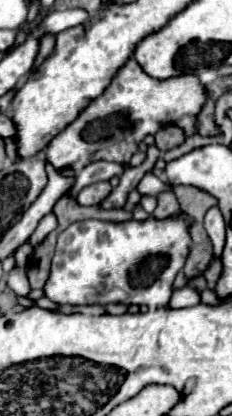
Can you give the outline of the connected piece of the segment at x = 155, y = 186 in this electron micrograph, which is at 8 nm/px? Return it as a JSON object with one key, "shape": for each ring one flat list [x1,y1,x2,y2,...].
{"shape":[[148,172,142,180,140,180,140,184,138,184,138,192,142,194,142,196,156,196,156,194,160,194,160,192,164,192,168,186,162,182,162,180,158,180,152,172]]}

